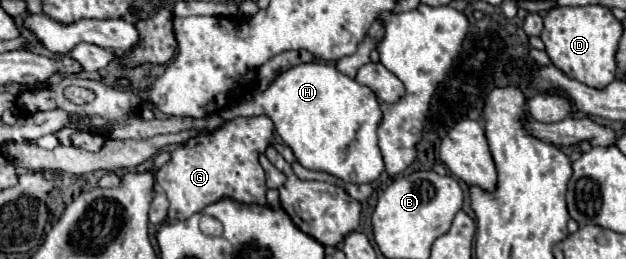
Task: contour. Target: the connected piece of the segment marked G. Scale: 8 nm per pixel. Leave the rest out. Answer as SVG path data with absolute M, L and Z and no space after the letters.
M250 116L250 118L234 118L224 122L216 130L208 134L196 134L186 144L178 146L172 152L170 162L166 162L158 170L158 186L166 192L170 200L168 218L170 220L186 220L188 216L202 212L208 204L220 200L222 196L230 196L238 202L246 204L262 204L266 206L266 182L264 170L258 162L258 154L262 154L270 142L274 142L274 124L268 116Z

